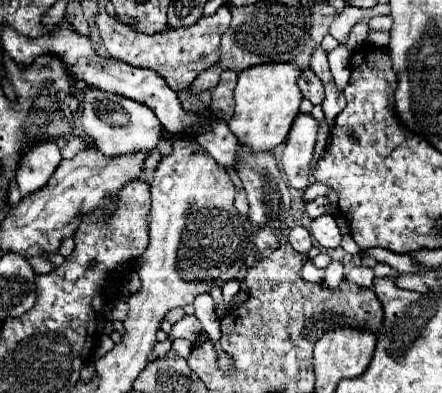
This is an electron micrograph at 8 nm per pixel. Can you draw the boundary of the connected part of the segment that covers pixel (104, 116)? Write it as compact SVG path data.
M88 88L82 98L82 128L90 136L92 144L106 156L118 156L118 154L146 150L146 152L150 152L150 156L146 160L146 172L152 172L160 162L160 156L154 148L162 140L160 138L162 124L158 124L156 114L148 106L144 106L136 100L130 100L116 92Z

